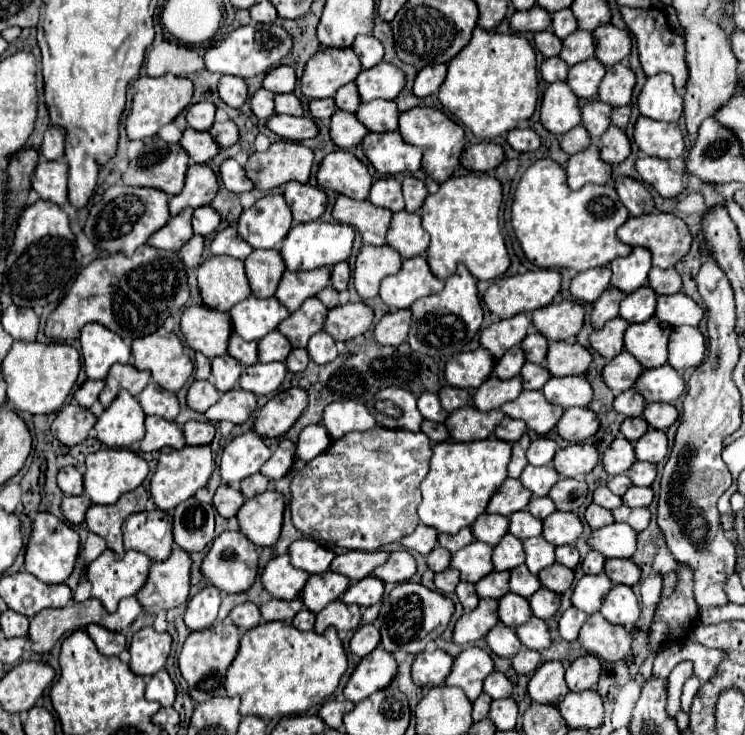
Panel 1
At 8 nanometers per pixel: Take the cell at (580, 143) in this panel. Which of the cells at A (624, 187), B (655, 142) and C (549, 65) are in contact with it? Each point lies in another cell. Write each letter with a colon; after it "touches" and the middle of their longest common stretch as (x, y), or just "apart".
A: apart
B: apart
C: apart

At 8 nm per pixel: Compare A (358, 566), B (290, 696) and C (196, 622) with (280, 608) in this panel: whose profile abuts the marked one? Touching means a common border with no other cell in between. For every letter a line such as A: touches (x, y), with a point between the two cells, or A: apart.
A: apart
B: touches (275, 620)
C: apart

